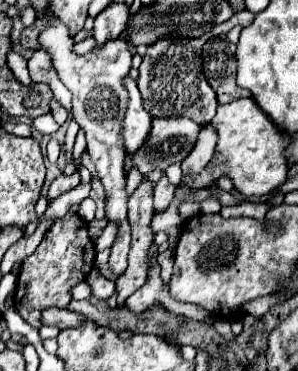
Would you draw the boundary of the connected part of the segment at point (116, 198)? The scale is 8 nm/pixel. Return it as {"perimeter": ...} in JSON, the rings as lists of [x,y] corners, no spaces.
{"perimeter":[[[55,16],[47,26],[39,32],[39,42],[45,46],[47,54],[53,58],[53,66],[59,72],[61,82],[71,90],[73,94],[73,118],[79,122],[81,128],[85,128],[87,134],[87,152],[97,168],[99,180],[105,186],[105,216],[111,222],[121,222],[117,238],[111,246],[109,254],[109,268],[113,274],[123,274],[127,268],[127,254],[131,244],[131,232],[129,232],[129,218],[127,218],[127,190],[125,190],[125,172],[123,172],[123,158],[125,158],[125,146],[123,146],[123,116],[127,112],[129,94],[123,84],[123,80],[129,76],[131,70],[131,58],[129,46],[125,40],[109,40],[103,46],[87,52],[87,54],[75,54],[73,46],[75,40],[71,38],[67,26],[59,22]]]}

